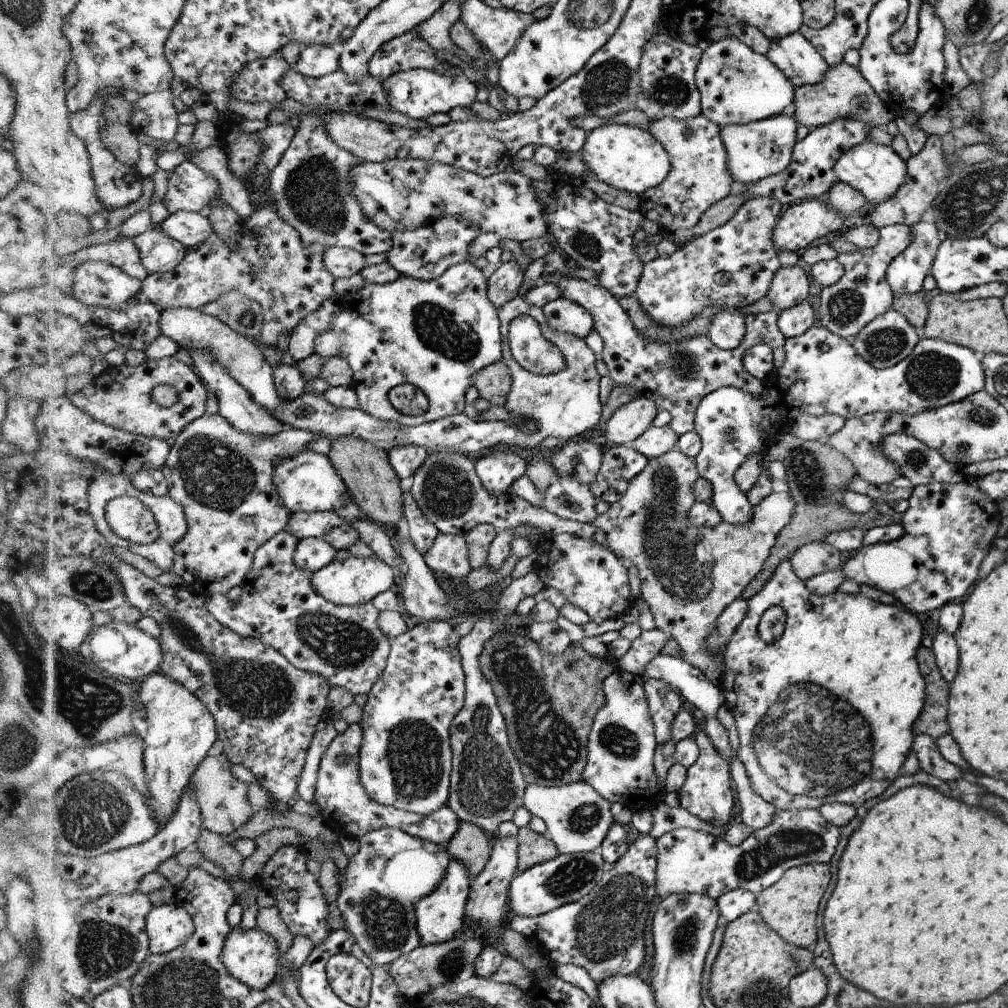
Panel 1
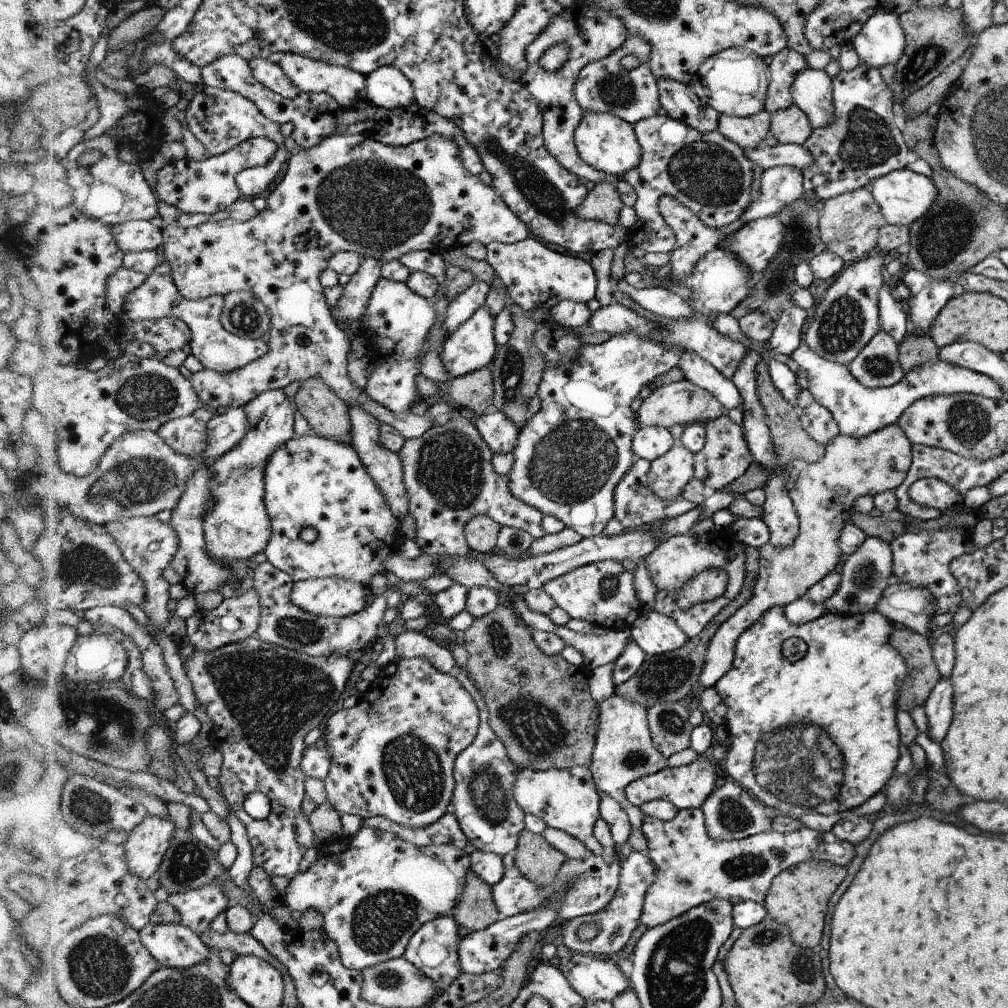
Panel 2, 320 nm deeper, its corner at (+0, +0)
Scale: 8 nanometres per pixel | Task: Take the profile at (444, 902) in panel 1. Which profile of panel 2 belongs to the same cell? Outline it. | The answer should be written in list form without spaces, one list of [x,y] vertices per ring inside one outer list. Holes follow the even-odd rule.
[[[441,916],[427,922],[420,930],[417,930],[403,954],[408,962],[434,982],[438,994],[448,989],[461,976],[460,966],[458,966],[458,940],[460,940],[460,934],[458,934],[456,920],[452,920],[452,916]]]

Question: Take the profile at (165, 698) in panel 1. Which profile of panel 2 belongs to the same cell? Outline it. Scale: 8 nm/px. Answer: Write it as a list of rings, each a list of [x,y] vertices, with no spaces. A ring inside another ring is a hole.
[[[149,816],[132,832],[127,842],[127,859],[135,875],[150,880],[161,869],[176,837],[177,825],[169,816],[166,819]]]

